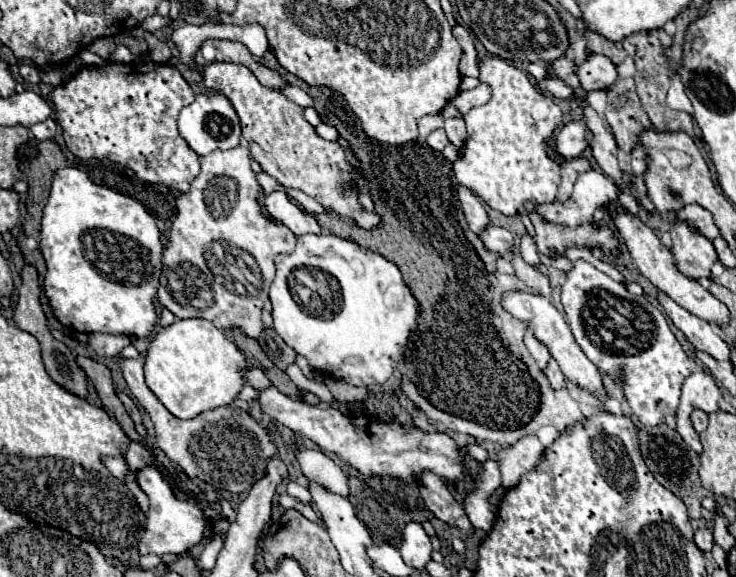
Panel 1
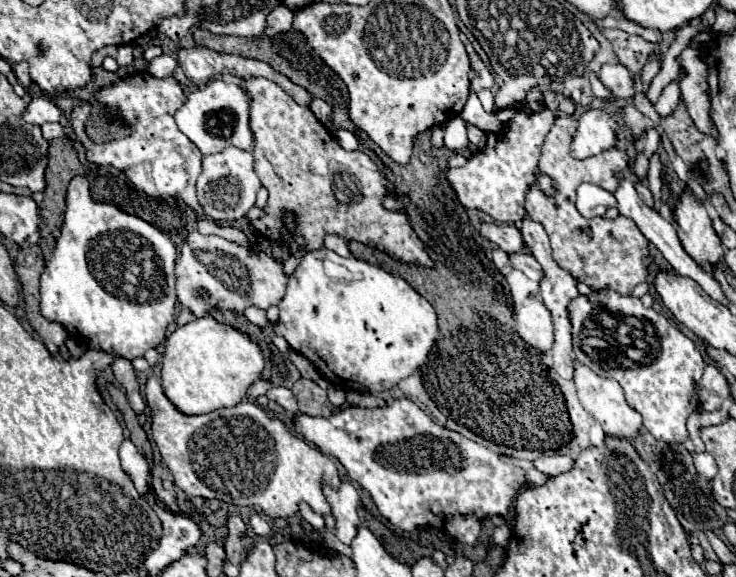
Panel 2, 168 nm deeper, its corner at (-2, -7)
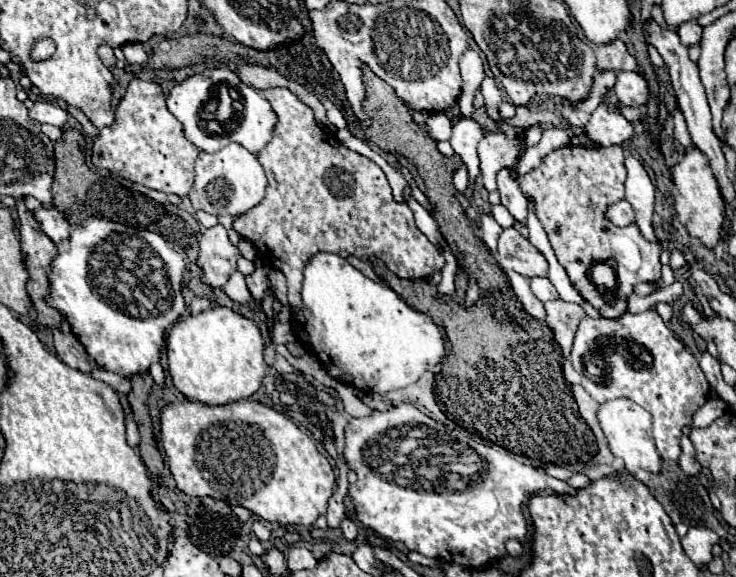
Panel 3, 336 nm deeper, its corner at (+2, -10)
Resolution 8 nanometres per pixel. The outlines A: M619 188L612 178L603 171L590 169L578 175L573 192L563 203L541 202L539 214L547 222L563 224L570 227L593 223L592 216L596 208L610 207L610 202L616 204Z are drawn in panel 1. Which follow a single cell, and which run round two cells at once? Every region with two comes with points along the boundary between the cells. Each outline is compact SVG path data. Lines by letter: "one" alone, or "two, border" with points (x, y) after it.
A: one

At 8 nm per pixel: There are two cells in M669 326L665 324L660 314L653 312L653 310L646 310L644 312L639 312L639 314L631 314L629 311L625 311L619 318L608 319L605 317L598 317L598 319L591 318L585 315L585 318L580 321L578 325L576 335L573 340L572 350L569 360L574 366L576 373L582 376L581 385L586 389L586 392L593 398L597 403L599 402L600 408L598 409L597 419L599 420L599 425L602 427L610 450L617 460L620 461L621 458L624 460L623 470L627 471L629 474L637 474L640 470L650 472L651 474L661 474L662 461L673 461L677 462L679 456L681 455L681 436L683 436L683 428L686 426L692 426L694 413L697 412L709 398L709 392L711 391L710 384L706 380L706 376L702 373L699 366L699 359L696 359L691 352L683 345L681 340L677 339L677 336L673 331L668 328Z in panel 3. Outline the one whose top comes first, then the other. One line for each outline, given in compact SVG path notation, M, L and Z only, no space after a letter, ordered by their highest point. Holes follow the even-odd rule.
M653 310L631 314L625 311L619 318L591 318L585 315L580 321L573 340L569 360L576 373L582 376L581 385L597 403L615 398L628 398L645 408L653 419L653 435L656 449L663 461L677 462L681 455L681 436L683 428L692 426L694 413L697 412L709 398L710 384L691 352L681 340L668 328L660 314Z
M615 398L604 402L598 409L597 419L602 427L610 450L617 460L624 460L623 470L629 474L637 474L640 470L651 474L661 474L662 457L656 449L653 435L653 419L645 408L628 398Z

